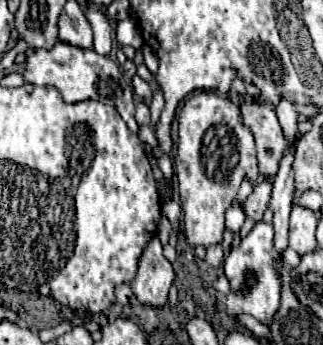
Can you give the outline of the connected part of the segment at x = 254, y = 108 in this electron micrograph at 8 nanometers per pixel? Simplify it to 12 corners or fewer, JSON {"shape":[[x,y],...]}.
{"shape":[[242,103],[244,123],[256,137],[258,169],[274,177],[286,139],[274,107]]}

